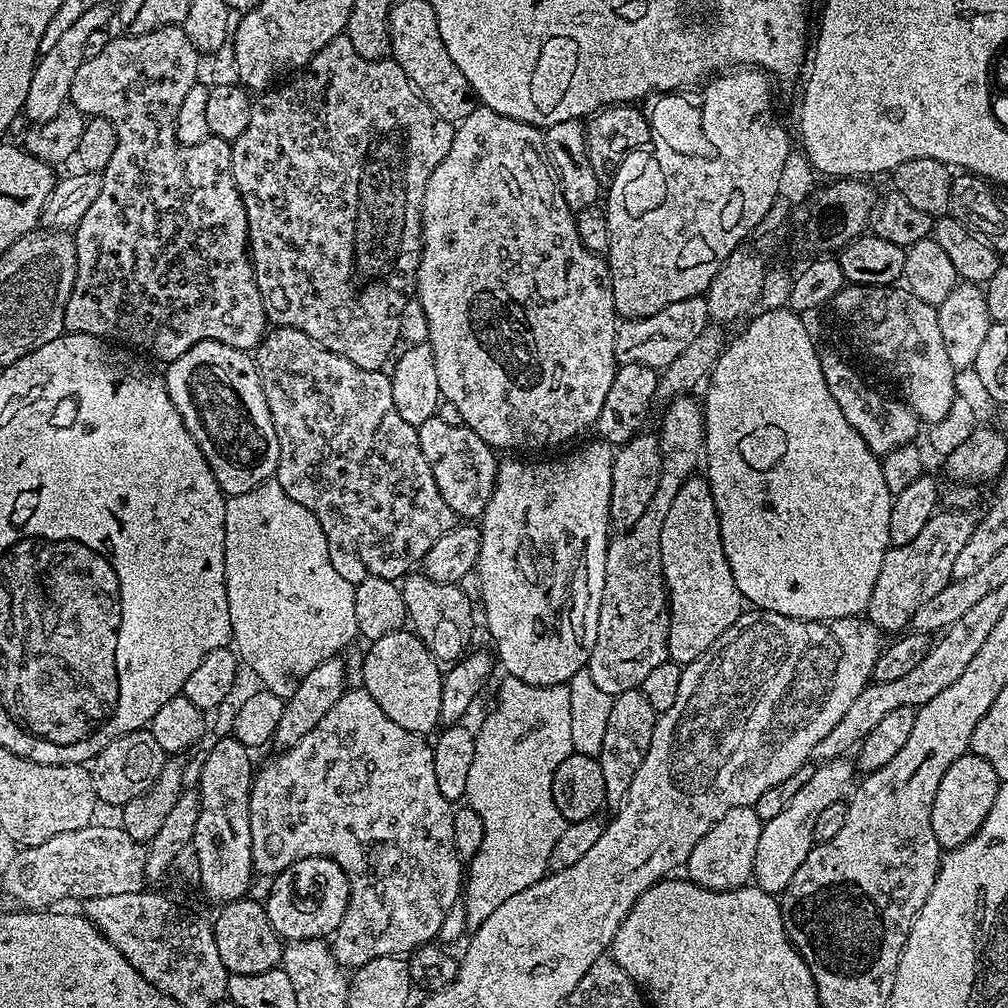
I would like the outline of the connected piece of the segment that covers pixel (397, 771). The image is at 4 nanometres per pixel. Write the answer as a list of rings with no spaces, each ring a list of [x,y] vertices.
[[[356,686],[345,691],[338,698],[325,717],[296,745],[280,752],[277,760],[269,764],[259,765],[252,781],[252,793],[248,795],[250,806],[250,846],[252,847],[252,867],[257,873],[265,872],[268,878],[275,877],[283,868],[288,868],[294,862],[311,856],[329,856],[336,860],[338,866],[346,874],[350,882],[350,898],[346,906],[346,914],[331,937],[332,953],[345,970],[355,970],[370,962],[371,959],[383,956],[403,957],[413,949],[423,944],[431,944],[439,937],[442,922],[450,911],[450,906],[462,896],[462,885],[466,880],[466,872],[460,868],[460,852],[456,849],[456,816],[452,813],[453,801],[442,798],[442,790],[438,790],[438,778],[434,778],[434,754],[432,744],[421,733],[402,730],[398,722],[390,722],[386,714],[382,714],[382,706],[370,698],[363,687]]]

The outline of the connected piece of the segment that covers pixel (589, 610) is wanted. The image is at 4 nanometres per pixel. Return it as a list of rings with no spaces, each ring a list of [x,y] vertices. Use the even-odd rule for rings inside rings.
[[[593,439],[593,444],[564,456],[561,460],[544,460],[541,464],[527,464],[524,458],[508,458],[499,465],[494,473],[492,492],[488,496],[488,505],[483,516],[479,517],[480,549],[476,558],[474,580],[480,583],[480,600],[484,603],[484,620],[488,623],[488,632],[496,643],[495,655],[498,664],[505,669],[507,675],[518,678],[527,684],[550,686],[551,684],[568,684],[578,670],[587,668],[588,659],[594,650],[594,642],[598,634],[598,614],[602,602],[602,590],[606,582],[606,554],[610,539],[610,521],[608,507],[610,506],[610,482],[612,481],[613,445],[599,439]]]

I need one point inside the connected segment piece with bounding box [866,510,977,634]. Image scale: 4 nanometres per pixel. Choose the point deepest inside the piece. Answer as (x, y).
(912, 574)

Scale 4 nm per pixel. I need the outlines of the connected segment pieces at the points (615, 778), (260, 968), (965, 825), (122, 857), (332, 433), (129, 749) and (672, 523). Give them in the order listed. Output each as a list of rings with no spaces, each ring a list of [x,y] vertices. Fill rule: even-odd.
[[[641,689],[624,691],[613,699],[602,748],[597,754],[602,771],[605,803],[609,807],[619,807],[627,796],[630,782],[633,781],[634,774],[637,773],[638,766],[641,765],[642,758],[649,749],[657,715],[650,702],[646,701]]]
[[[245,898],[231,900],[223,905],[214,919],[214,931],[216,933],[216,945],[218,954],[222,958],[222,966],[226,966],[229,974],[258,974],[281,963],[284,955],[284,944],[270,926],[268,916],[264,912],[264,904],[261,901]]]
[[[971,754],[959,756],[950,766],[950,770],[942,774],[942,782],[938,782],[932,807],[934,838],[938,838],[941,849],[957,848],[980,829],[986,814],[990,814],[990,806],[994,806],[994,798],[1001,783],[990,762]]]
[[[93,822],[85,828],[66,830],[66,834],[54,834],[41,844],[29,844],[19,849],[20,853],[4,868],[4,888],[20,906],[48,906],[51,900],[77,900],[110,898],[110,894],[130,894],[145,887],[148,853],[139,840],[130,838],[123,827],[111,828],[108,824]]]
[[[273,327],[254,359],[278,434],[280,457],[274,479],[294,502],[313,512],[326,536],[334,568],[344,572],[345,560],[361,564],[369,576],[394,581],[408,576],[423,561],[426,550],[446,530],[456,527],[458,517],[446,506],[446,498],[442,498],[438,482],[430,474],[426,454],[422,454],[418,442],[417,425],[405,422],[394,406],[391,375],[384,370],[362,370],[350,358],[326,350],[297,328]]]
[[[151,730],[127,732],[114,738],[90,764],[97,801],[101,805],[123,806],[126,802],[130,802],[130,798],[138,798],[138,794],[147,790],[154,782],[154,778],[162,774],[165,759],[166,754],[162,746],[158,746],[158,741]]]
[[[703,475],[689,476],[675,495],[670,510],[666,510],[666,518],[662,522],[660,569],[664,575],[664,587],[668,589],[668,659],[683,666],[710,650],[716,639],[725,630],[730,630],[734,622],[738,622],[741,612],[746,608],[746,601],[738,590],[738,582],[734,582],[730,562],[726,562],[726,554],[722,550],[722,534],[714,498]]]

